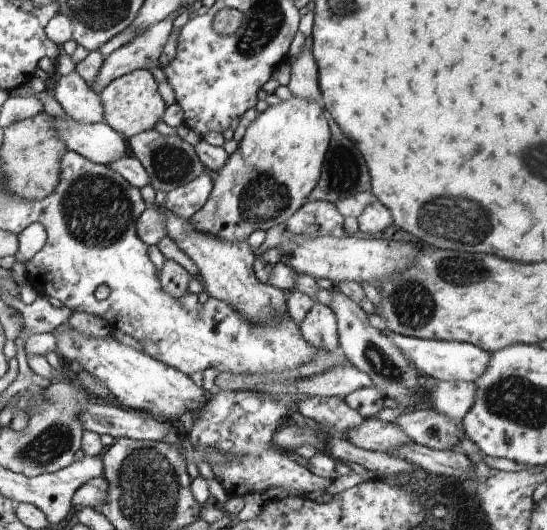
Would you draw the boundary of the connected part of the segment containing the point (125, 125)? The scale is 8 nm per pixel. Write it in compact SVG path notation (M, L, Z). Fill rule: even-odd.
M148 69L122 75L104 87L99 95L103 104L104 122L121 132L127 139L135 134L154 130L167 107L158 93L156 80Z

